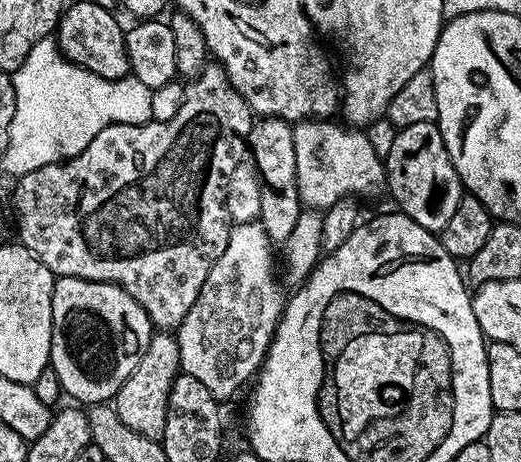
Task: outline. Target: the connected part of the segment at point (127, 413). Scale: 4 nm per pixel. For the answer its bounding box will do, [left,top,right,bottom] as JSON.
[115,334,182,440]

